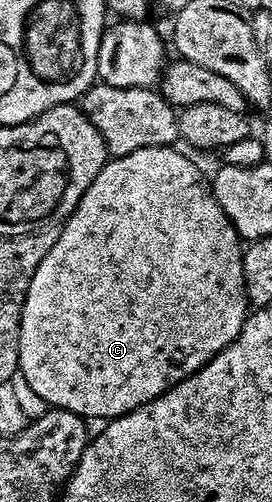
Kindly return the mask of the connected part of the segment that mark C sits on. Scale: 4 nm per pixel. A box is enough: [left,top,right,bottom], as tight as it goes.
[19,146,247,421]

